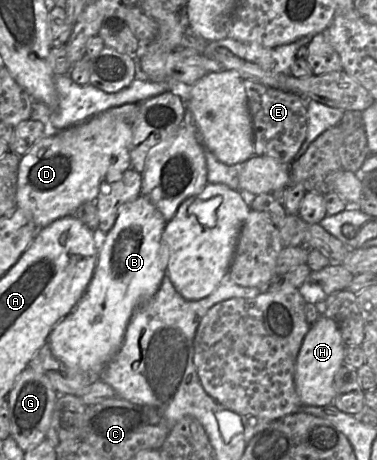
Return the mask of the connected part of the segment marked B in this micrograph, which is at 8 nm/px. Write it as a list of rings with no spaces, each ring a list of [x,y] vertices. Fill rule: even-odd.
[[[143,195],[122,206],[114,226],[105,234],[92,279],[84,295],[48,337],[52,353],[66,366],[98,379],[102,370],[118,352],[133,314],[158,292],[167,274],[169,249],[163,240],[166,225],[161,212]]]

